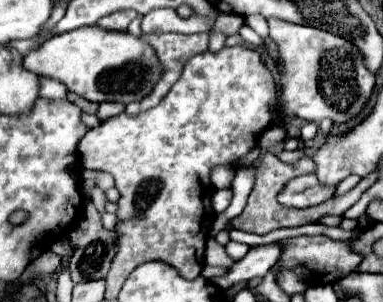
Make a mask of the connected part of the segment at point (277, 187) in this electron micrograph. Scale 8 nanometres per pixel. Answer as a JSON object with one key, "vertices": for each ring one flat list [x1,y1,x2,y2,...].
{"vertices":[[273,153,261,155,261,159,255,163,255,187,247,199,243,213,239,217,231,219,231,227,249,231,249,233,257,233,257,235,267,235,281,227,299,227,299,225,307,225,307,223,317,223,321,219,317,213,313,213,317,209,291,209,277,201,277,195,287,185,287,181,291,181,293,177,305,175,305,173,313,173,313,171,315,171,315,163,311,157,301,157,295,163,281,163]]}

